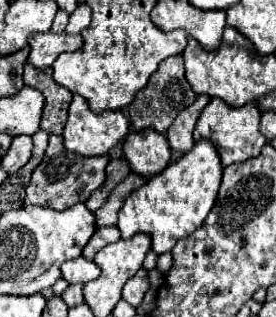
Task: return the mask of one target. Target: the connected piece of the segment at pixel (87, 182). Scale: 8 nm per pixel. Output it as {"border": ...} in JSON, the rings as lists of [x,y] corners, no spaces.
{"border":[[[49,135],[49,145],[43,161],[31,175],[31,181],[25,189],[25,205],[43,205],[51,209],[67,209],[75,203],[85,203],[87,197],[101,187],[105,179],[105,167],[109,163],[107,155],[99,157],[81,157],[63,147],[63,139],[59,135]]]}

